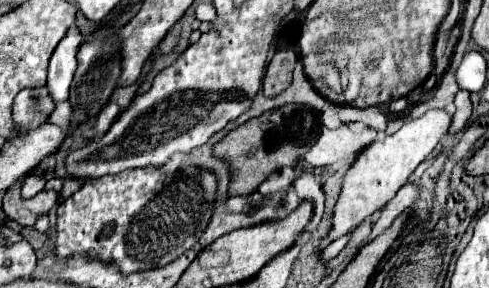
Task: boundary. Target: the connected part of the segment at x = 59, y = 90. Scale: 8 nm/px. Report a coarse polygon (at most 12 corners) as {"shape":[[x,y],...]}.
{"shape":[[76,25],[56,45],[48,89],[56,103],[68,99],[76,53],[84,41]]}

